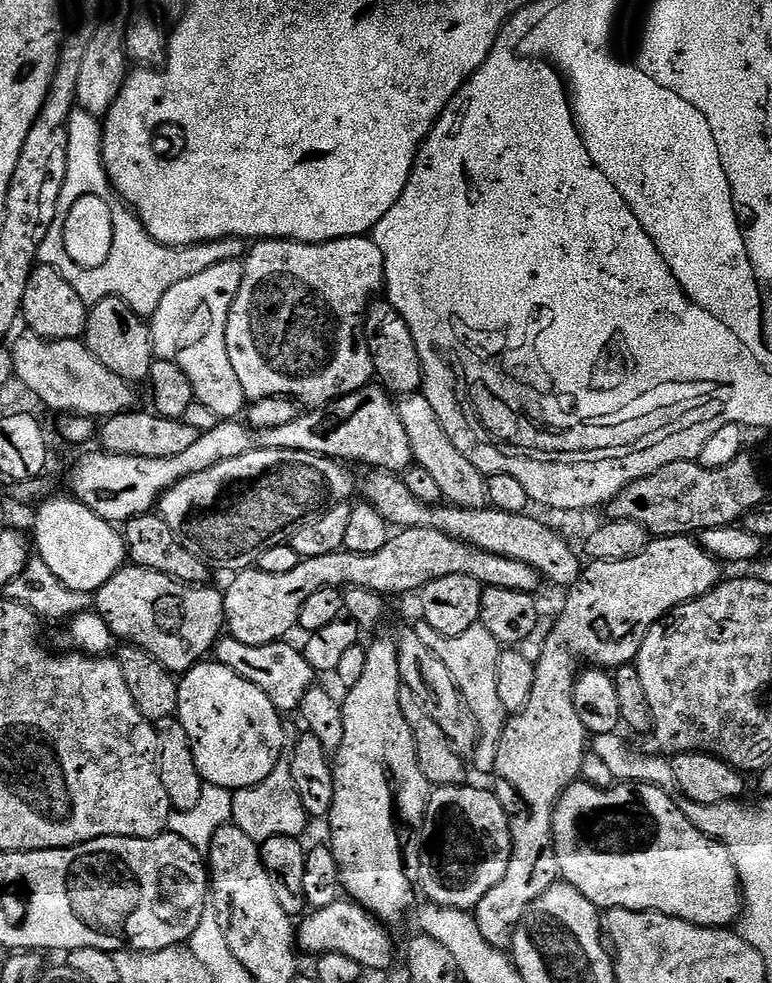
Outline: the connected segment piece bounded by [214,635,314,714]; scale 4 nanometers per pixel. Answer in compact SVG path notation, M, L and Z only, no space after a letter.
M225 635L216 641L214 660L215 663L234 670L234 674L246 678L246 682L258 686L258 690L262 690L262 694L266 694L266 698L270 698L270 702L281 713L295 713L303 702L305 692L313 687L314 673L310 662L306 662L303 651L297 645L295 648L294 645L288 643L246 646L233 636Z

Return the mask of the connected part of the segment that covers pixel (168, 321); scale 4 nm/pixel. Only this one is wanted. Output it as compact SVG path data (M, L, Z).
M241 261L218 262L210 270L186 278L186 282L178 282L178 286L170 286L158 310L150 317L153 353L178 366L178 370L190 378L199 407L209 408L216 418L236 418L246 408L242 385L238 383L238 374L234 374L226 350L228 315L243 281Z

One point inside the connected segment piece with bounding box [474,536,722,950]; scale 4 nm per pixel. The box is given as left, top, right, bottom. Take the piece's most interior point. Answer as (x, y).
(609, 610)

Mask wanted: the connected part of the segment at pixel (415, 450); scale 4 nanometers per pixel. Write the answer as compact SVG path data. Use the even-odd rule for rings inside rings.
M423 394L399 397L396 410L398 418L402 420L402 426L406 426L406 438L410 438L410 450L412 451L413 461L436 479L441 497L454 508L485 507L486 477L484 473L478 470L478 466L474 466L474 462L470 462L466 458L466 454L462 454L462 450L458 450L454 446L454 442L450 442L446 430L442 430L442 422L438 422L438 414L434 414L434 406L430 406L428 399Z

